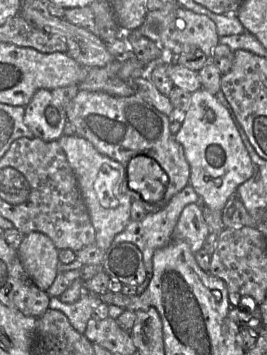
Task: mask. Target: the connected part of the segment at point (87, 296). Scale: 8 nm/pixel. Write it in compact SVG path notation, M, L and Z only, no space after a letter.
M85 291L74 303L63 303L58 297L50 297L49 308L64 313L74 329L83 334L94 309L101 303L98 294Z

